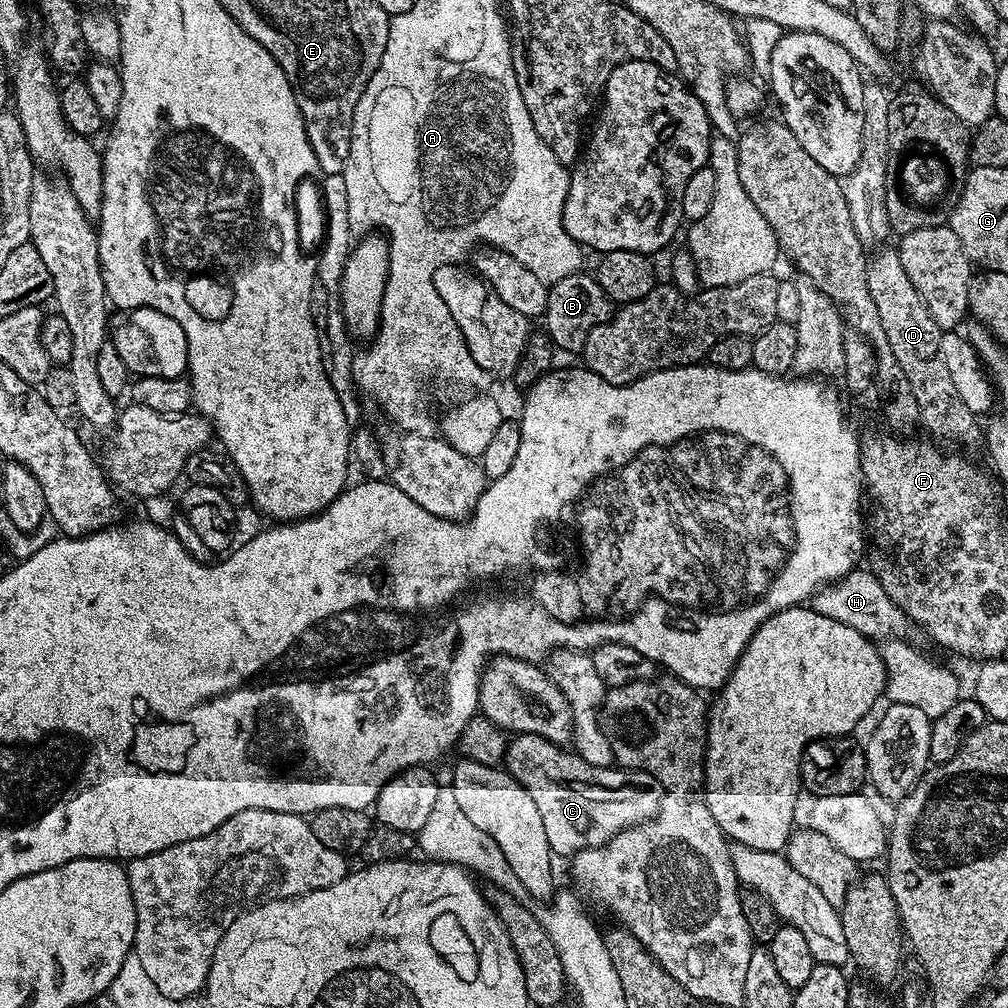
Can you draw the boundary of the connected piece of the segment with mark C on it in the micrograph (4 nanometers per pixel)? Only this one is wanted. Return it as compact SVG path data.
M538 734L513 735L508 742L503 767L507 775L514 777L528 791L530 798L534 798L534 806L538 806L538 814L542 814L548 841L557 857L571 858L577 852L610 842L610 838L622 830L645 824L660 813L660 806L666 799L664 787L649 772L633 772L619 766L590 766L590 762L577 756L575 751L539 737Z

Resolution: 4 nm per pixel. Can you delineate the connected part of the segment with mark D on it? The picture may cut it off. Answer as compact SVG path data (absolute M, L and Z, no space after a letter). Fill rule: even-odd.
M895 247L884 248L876 257L873 255L868 260L866 281L869 282L870 295L878 306L882 325L887 338L890 338L898 366L902 366L902 371L914 390L920 407L920 424L923 431L928 431L929 437L937 436L932 437L937 441L945 440L940 441L945 445L965 444L966 447L972 448L979 440L981 443L982 428L976 425L977 413L972 412L970 406L966 406L954 386L954 378L950 378L948 360L942 350L945 333L938 326L938 322L934 322L930 310L926 310L918 290L914 290L914 282L910 282L910 277L900 261L899 251Z

